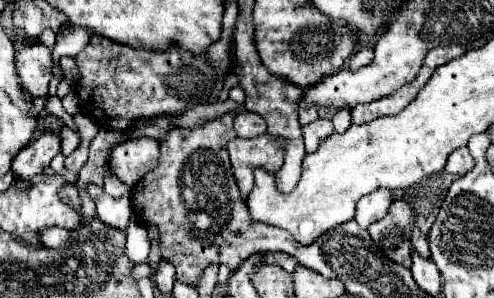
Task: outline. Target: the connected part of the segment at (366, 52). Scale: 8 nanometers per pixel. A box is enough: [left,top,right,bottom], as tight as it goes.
[348,46,374,71]

